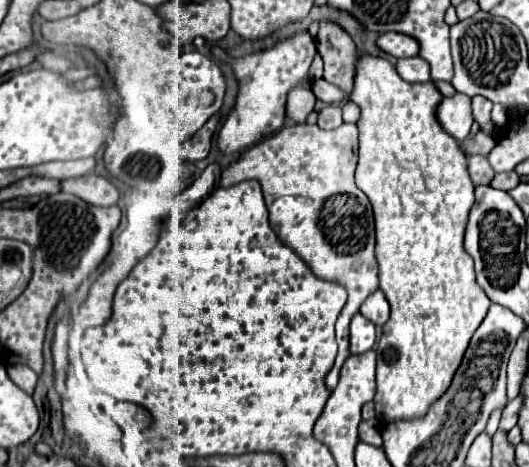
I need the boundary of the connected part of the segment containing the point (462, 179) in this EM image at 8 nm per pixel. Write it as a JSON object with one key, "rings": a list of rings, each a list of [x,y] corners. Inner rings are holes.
{"rings":[[[364,55],[358,59],[350,101],[362,109],[358,121],[360,161],[356,169],[356,185],[368,195],[374,209],[380,289],[392,309],[376,349],[378,391],[374,397],[376,417],[382,423],[390,423],[396,419],[422,417],[450,387],[470,337],[488,313],[490,299],[476,283],[472,257],[464,251],[464,229],[474,203],[474,183],[468,175],[464,151],[436,119],[436,107],[442,101],[440,91],[432,81],[408,83],[388,61]]]}

